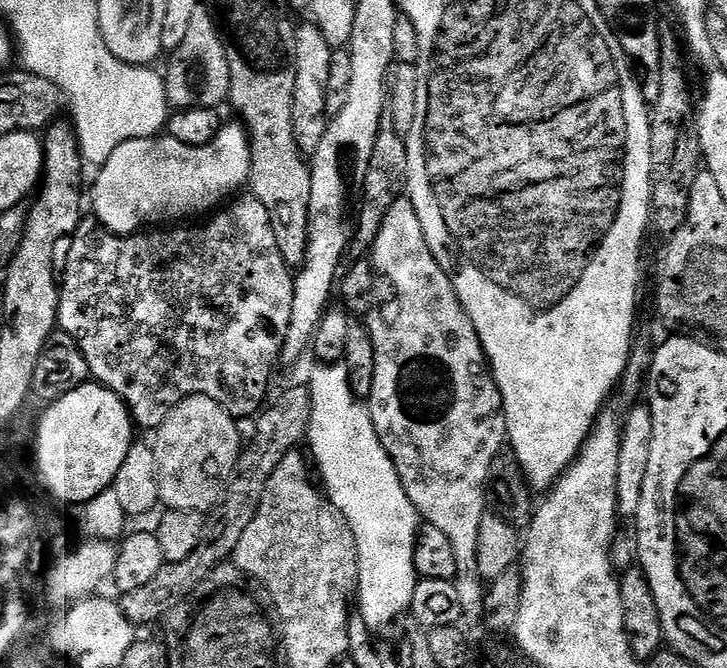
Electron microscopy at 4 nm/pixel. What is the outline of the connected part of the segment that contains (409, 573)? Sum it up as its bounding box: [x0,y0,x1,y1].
[306,363,422,630]

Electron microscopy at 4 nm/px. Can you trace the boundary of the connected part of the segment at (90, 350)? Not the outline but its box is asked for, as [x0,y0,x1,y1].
[59,198,296,430]

